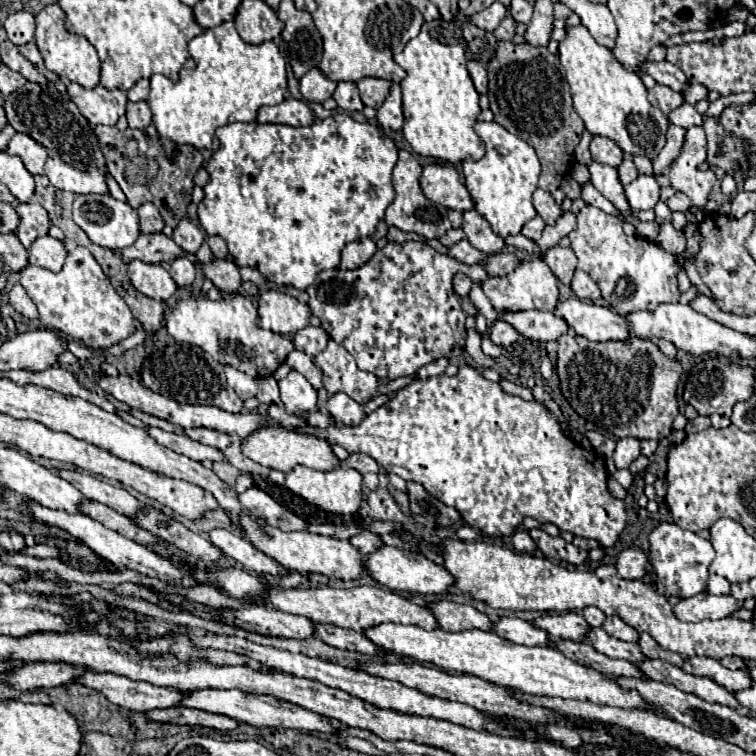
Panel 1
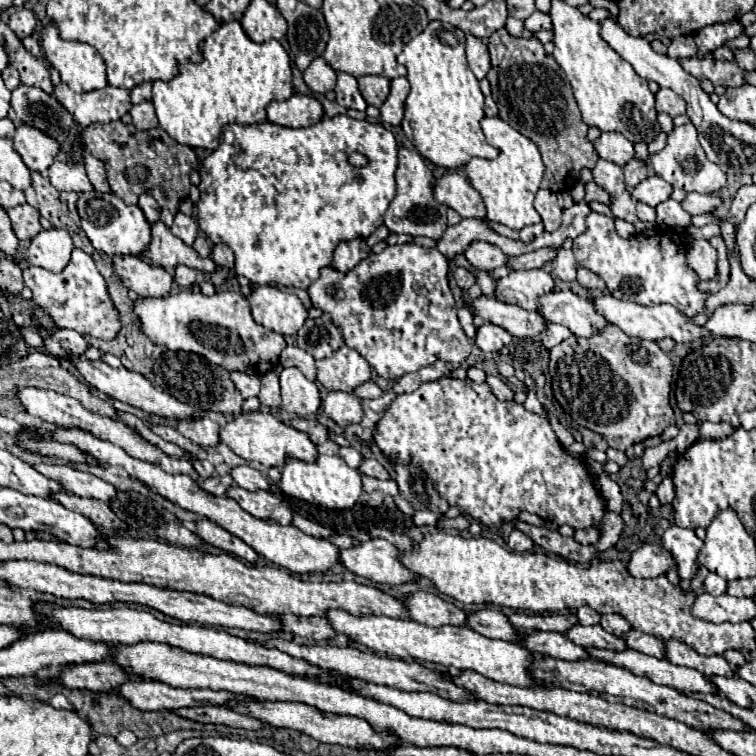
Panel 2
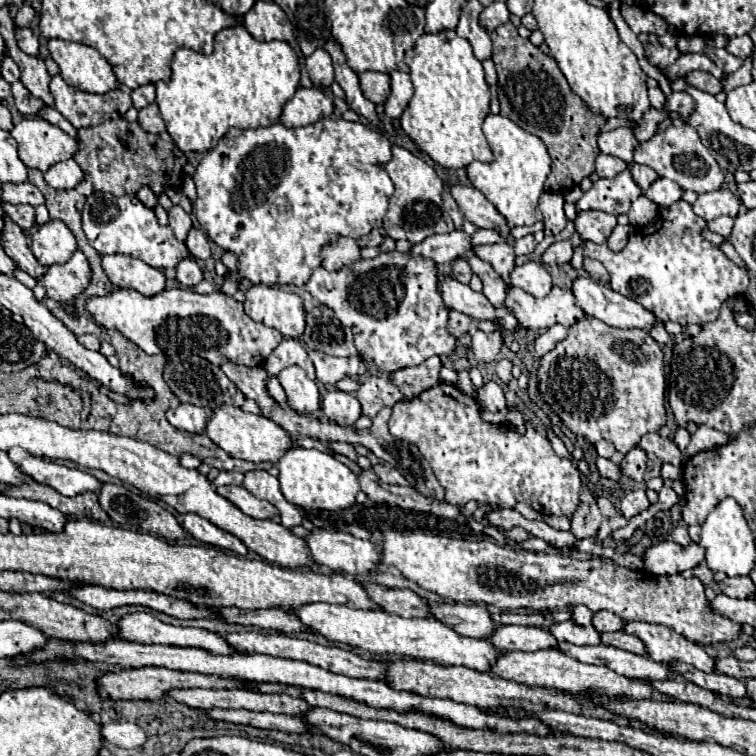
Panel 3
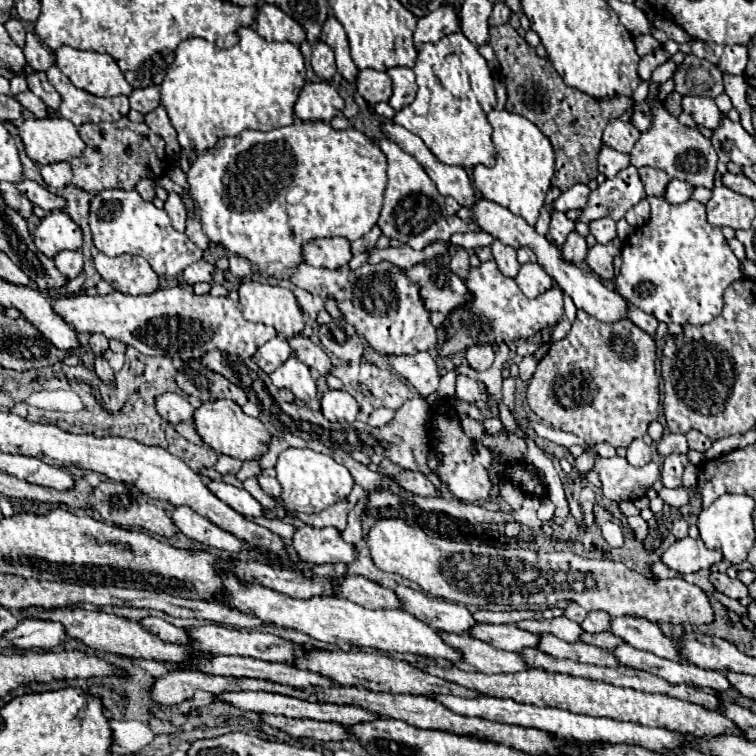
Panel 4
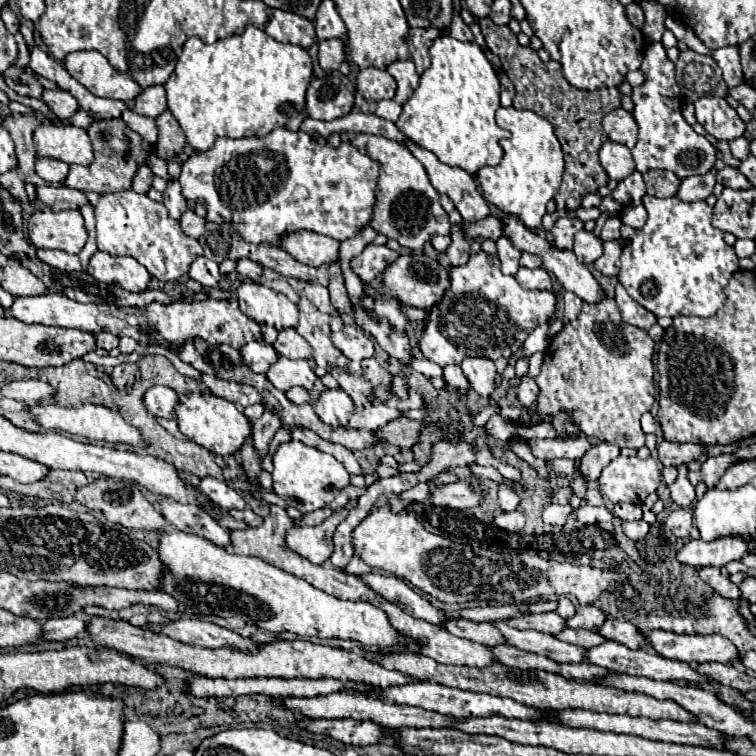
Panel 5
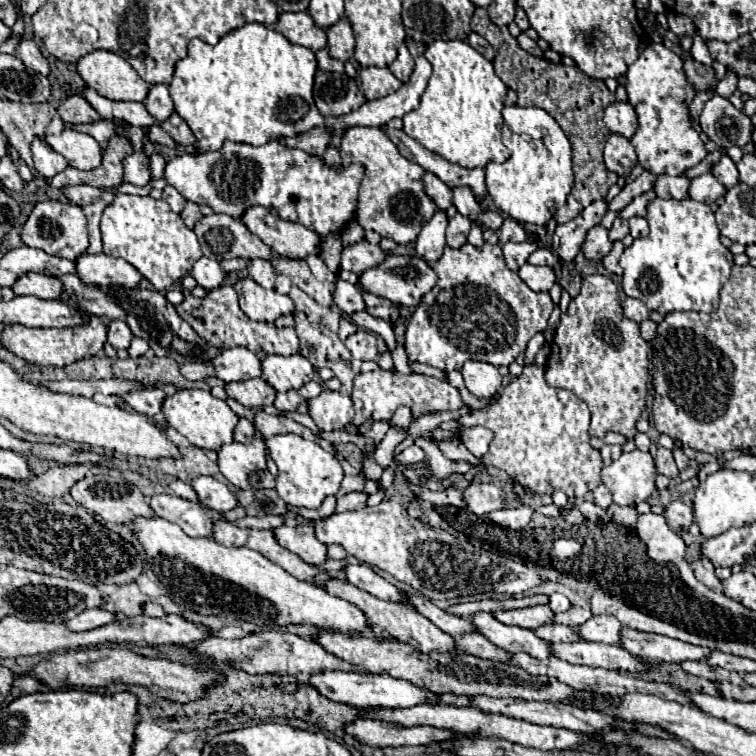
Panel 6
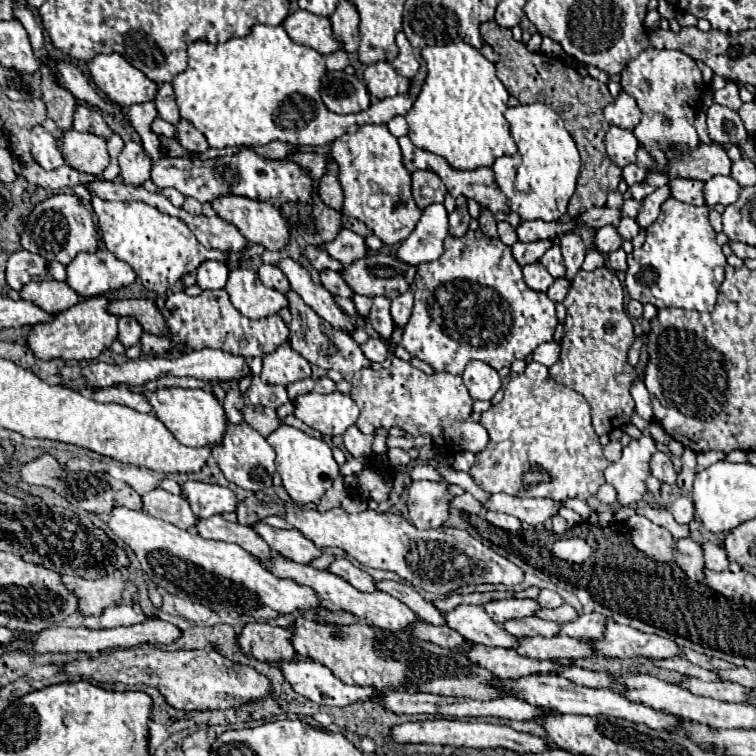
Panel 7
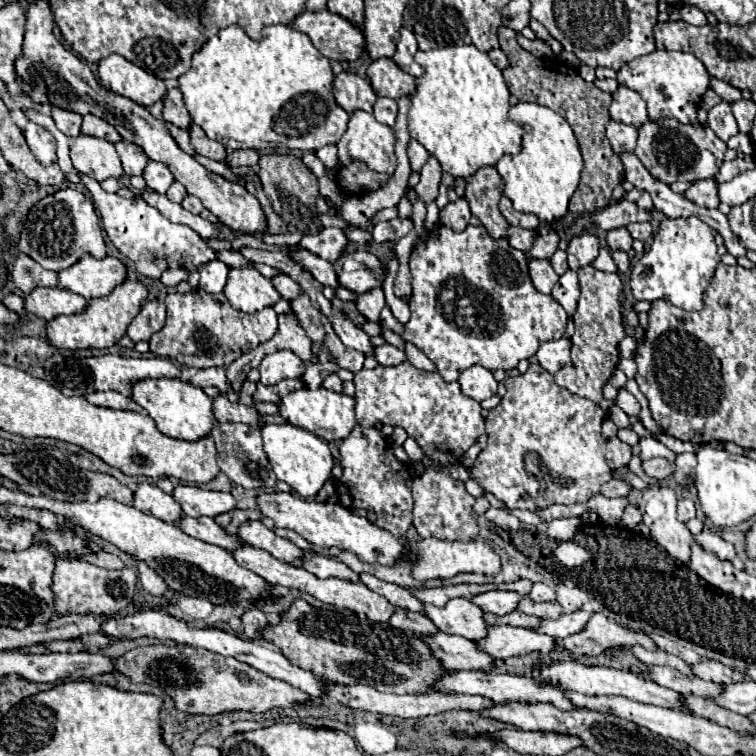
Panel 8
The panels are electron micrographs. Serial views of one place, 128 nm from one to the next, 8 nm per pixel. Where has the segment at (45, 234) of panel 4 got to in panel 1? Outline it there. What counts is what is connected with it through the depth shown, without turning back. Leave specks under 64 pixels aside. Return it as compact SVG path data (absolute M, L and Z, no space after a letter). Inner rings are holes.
M40 236L32 242L28 250L28 262L40 268L46 268L50 272L60 272L66 260L66 246L62 240L52 238L52 236Z

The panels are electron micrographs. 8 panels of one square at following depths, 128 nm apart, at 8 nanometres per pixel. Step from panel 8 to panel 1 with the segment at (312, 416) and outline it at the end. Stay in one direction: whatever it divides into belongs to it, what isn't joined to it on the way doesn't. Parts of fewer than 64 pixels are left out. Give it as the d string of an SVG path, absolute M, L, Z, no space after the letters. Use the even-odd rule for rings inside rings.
M338 392L338 394L330 396L330 400L328 400L328 412L332 414L332 418L334 418L336 424L344 424L344 426L356 426L366 416L362 404L358 404L356 400L352 400L344 392Z

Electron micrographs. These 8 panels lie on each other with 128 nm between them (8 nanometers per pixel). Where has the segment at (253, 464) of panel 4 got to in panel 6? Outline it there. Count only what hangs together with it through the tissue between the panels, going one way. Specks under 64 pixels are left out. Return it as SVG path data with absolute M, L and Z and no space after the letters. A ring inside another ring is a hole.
M288 390L288 392L282 392L276 396L274 406L282 412L290 412L290 410L296 410L300 402L302 402L302 396L296 390Z

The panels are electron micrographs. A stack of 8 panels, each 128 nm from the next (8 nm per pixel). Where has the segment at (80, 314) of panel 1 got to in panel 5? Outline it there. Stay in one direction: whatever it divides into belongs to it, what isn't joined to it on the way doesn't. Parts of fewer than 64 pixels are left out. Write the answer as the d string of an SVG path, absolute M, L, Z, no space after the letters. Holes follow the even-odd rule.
M38 248L36 250L36 260L44 262L48 266L54 266L58 270L66 270L66 272L78 272L78 270L82 270L78 256L66 254L62 250L44 250L44 248Z

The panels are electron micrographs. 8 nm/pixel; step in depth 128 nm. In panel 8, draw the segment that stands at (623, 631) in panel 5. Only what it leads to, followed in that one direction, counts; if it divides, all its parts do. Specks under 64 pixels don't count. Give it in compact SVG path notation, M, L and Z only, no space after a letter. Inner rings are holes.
M578 610L578 612L572 612L572 614L562 614L560 618L556 620L540 620L538 628L534 628L536 632L540 634L548 634L552 638L566 638L570 634L576 634L584 628L584 624L588 622L590 614L584 612L584 610Z

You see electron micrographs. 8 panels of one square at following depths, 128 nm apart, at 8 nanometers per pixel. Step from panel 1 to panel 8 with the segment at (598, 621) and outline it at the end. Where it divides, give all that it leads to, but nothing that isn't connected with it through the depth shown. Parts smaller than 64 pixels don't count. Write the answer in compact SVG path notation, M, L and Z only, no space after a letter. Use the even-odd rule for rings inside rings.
M536 582L536 584L532 586L532 590L530 590L528 596L530 596L532 600L536 600L536 602L552 602L552 600L556 598L554 590L552 590L548 584L544 584L544 582Z

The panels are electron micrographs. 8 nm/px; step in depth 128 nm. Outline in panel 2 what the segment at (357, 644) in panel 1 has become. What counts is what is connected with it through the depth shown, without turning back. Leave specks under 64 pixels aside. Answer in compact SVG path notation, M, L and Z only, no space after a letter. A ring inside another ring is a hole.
M278 614L278 622L282 624L284 632L290 632L290 634L296 634L302 638L312 638L316 642L336 636L336 632L328 624L328 620L324 620L322 616L302 618L302 616L294 616L294 614Z

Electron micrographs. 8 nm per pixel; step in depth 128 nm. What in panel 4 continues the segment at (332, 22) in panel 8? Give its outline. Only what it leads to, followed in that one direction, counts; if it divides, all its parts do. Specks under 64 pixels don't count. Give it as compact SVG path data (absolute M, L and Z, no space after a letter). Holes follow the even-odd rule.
M262 4L258 8L256 32L270 42L288 40L292 44L302 44L306 40L304 28L294 18L290 18L286 12L272 4Z

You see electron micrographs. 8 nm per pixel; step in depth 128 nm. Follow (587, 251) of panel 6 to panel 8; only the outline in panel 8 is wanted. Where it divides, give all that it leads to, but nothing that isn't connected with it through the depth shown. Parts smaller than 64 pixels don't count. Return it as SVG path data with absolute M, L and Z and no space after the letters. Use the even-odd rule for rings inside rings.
M616 228L608 232L608 246L610 250L624 250L628 252L632 248L634 238L630 236L630 232L626 228Z

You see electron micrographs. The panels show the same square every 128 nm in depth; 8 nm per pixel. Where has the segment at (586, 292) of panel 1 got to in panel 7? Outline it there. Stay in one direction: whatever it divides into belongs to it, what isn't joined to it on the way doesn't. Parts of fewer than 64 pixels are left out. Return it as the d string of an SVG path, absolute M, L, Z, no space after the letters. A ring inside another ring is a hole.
M620 248L620 250L616 250L616 252L610 252L608 254L608 268L612 268L612 270L626 270L626 252Z

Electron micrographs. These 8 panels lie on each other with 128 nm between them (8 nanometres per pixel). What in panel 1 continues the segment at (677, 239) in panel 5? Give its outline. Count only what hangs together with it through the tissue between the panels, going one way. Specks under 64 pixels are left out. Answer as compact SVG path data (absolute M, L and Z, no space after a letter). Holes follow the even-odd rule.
M584 206L578 212L578 228L572 232L570 248L578 256L578 268L588 272L602 290L602 296L618 314L634 310L652 310L662 302L678 302L678 264L676 256L640 236L626 236L622 222L594 206Z

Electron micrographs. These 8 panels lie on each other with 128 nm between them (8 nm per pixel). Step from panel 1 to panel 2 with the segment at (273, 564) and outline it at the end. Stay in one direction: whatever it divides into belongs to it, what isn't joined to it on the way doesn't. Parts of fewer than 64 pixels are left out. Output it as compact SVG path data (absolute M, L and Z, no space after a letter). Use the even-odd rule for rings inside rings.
M202 518L202 520L196 520L196 530L194 530L204 542L224 550L224 552L230 552L246 562L256 562L258 554L248 546L244 544L240 538L232 536L230 532L226 532L224 528L220 528L218 524L210 522L208 518Z

